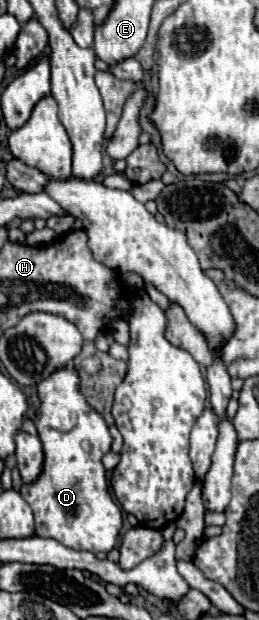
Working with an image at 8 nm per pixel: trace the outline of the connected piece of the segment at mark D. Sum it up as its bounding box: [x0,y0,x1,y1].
[20,367,122,553]

